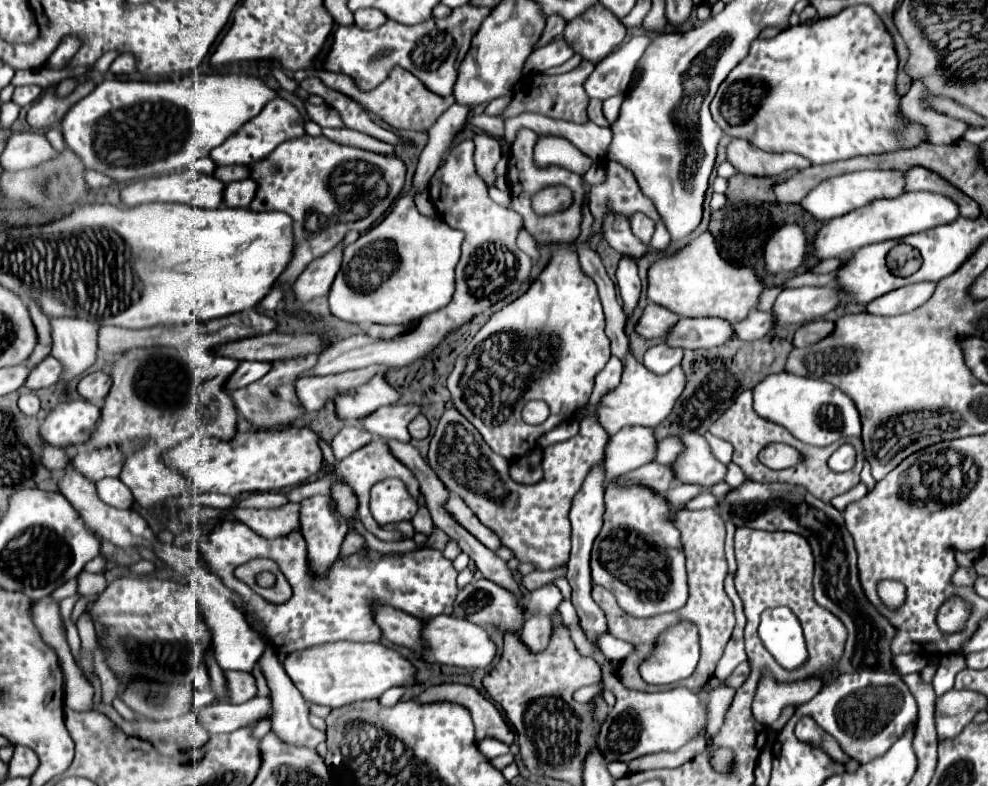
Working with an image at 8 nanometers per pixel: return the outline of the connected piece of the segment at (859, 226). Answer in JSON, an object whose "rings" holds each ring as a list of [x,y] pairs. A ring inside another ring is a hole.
{"rings":[[[907,192],[899,198],[891,200],[875,200],[863,208],[857,208],[845,216],[829,220],[817,234],[815,240],[815,256],[825,260],[831,256],[845,256],[855,252],[861,246],[883,242],[889,238],[903,238],[915,232],[923,232],[941,224],[949,224],[959,216],[959,204],[955,204],[949,196],[933,194],[933,192]]]}

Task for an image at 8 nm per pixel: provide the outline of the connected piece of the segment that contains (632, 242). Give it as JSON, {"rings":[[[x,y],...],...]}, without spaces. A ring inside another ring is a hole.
{"rings":[[[607,216],[605,224],[603,224],[603,238],[619,254],[631,256],[633,260],[639,260],[649,252],[649,248],[633,236],[633,232],[629,228],[629,220],[621,218],[621,216]]]}

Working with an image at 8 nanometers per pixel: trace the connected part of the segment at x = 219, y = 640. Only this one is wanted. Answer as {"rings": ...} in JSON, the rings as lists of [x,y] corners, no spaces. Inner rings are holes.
{"rings":[[[183,576],[185,582],[195,590],[201,606],[203,606],[203,618],[213,634],[213,648],[215,648],[215,660],[223,670],[247,670],[251,672],[253,664],[261,658],[265,652],[265,642],[257,632],[247,624],[245,614],[233,604],[233,600],[227,600],[221,592],[215,592],[213,588],[203,588],[193,580],[191,576]]]}

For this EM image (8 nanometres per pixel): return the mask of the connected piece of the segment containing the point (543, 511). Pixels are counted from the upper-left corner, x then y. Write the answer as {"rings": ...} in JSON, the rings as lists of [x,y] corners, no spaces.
{"rings":[[[611,356],[605,368],[595,376],[595,388],[587,402],[587,414],[579,420],[579,434],[567,442],[553,444],[545,448],[543,456],[543,480],[533,488],[525,488],[523,484],[515,484],[507,472],[507,460],[495,454],[477,428],[461,414],[457,408],[445,410],[439,420],[435,434],[429,444],[429,466],[437,472],[441,482],[465,500],[465,504],[473,510],[473,514],[493,532],[499,534],[503,546],[511,548],[519,562],[533,562],[537,570],[549,570],[569,560],[571,548],[571,524],[569,524],[569,508],[571,500],[581,488],[587,472],[593,464],[603,460],[603,452],[607,446],[607,432],[599,420],[595,420],[595,408],[599,400],[617,388],[621,380],[623,364],[617,356]]]}

